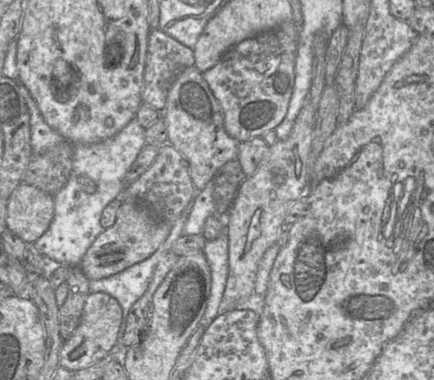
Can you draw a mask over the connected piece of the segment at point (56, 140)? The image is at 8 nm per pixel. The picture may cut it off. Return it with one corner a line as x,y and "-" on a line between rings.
19,84
19,89
30,113
31,146
33,154
42,153
62,142
64,140
63,136
46,123
30,91
22,84

